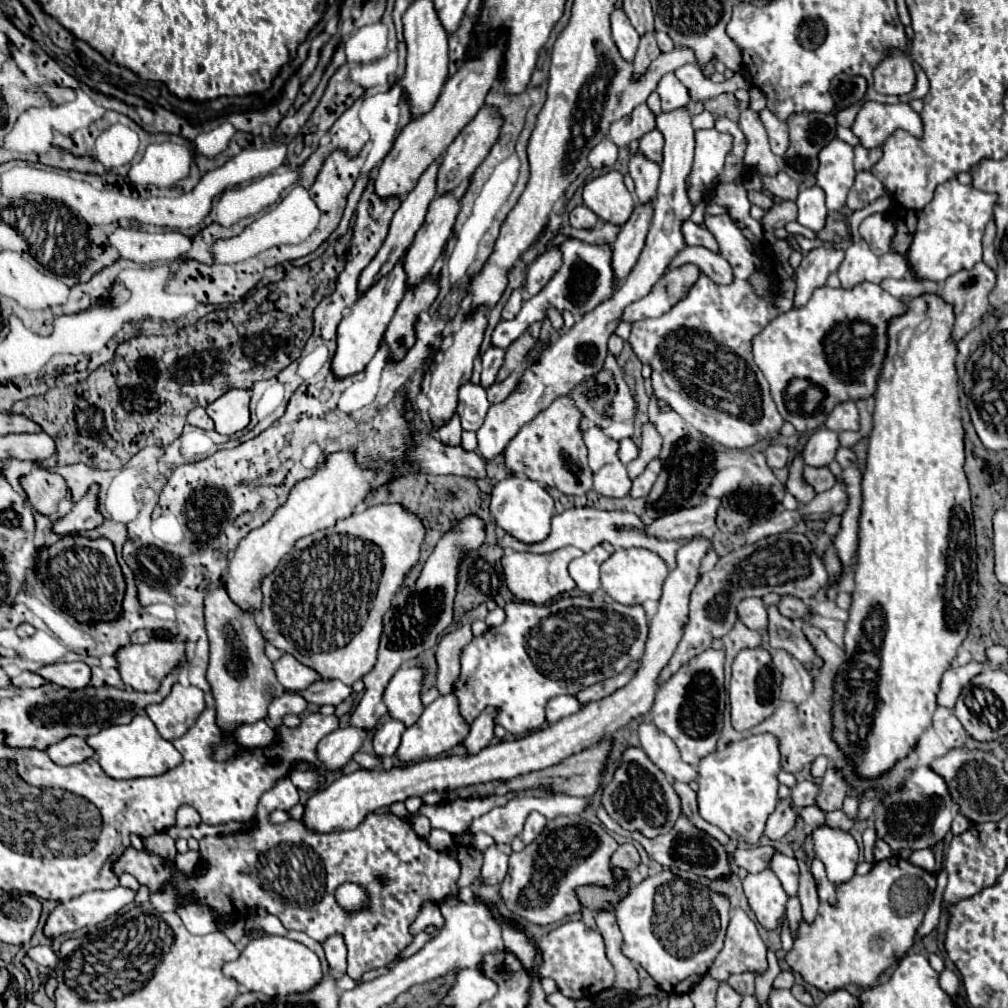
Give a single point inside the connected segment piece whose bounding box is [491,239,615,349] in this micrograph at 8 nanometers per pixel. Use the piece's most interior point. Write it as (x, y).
(585, 279)

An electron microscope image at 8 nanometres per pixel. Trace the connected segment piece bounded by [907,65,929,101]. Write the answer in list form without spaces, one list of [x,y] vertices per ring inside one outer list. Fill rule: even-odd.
[[[913,65],[913,67],[915,67],[917,79],[915,79],[915,89],[911,93],[907,93],[907,101],[911,101],[911,99],[923,99],[927,95],[927,91],[929,91],[929,79],[927,79],[925,71],[919,65]]]

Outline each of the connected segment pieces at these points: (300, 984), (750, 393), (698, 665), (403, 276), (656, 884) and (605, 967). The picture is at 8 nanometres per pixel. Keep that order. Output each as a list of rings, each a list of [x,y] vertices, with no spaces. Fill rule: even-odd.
[[[265,935],[255,941],[249,941],[249,945],[241,951],[241,957],[235,963],[223,965],[223,973],[227,977],[233,977],[245,989],[265,993],[269,997],[307,993],[323,979],[321,961],[311,949],[307,949],[303,943],[277,935]]]
[[[705,217],[707,229],[713,233],[721,247],[721,255],[729,261],[735,273],[735,281],[731,285],[713,285],[709,277],[701,275],[697,285],[689,291],[689,297],[685,301],[679,301],[671,311],[663,313],[657,319],[643,319],[635,321],[631,329],[629,343],[633,347],[633,353],[647,365],[653,367],[653,371],[661,373],[665,385],[669,389],[675,389],[681,393],[683,399],[687,399],[701,415],[699,417],[685,417],[697,431],[713,439],[715,443],[727,447],[727,449],[747,449],[757,445],[761,439],[773,439],[779,435],[779,429],[783,427],[783,417],[777,411],[771,395],[769,395],[769,383],[765,381],[765,375],[753,361],[751,341],[757,333],[763,331],[763,327],[777,317],[777,309],[769,305],[769,299],[761,299],[753,293],[751,285],[747,283],[747,277],[757,269],[757,263],[763,265],[763,253],[755,247],[747,247],[749,241],[745,241],[743,233],[731,221],[729,217]]]
[[[707,649],[705,653],[693,657],[693,661],[685,663],[667,683],[659,687],[659,691],[655,693],[655,703],[651,707],[653,725],[675,741],[681,751],[681,759],[693,767],[701,757],[715,751],[719,733],[723,729],[723,661],[725,651],[715,649]]]
[[[405,255],[395,263],[393,271],[385,277],[381,277],[377,283],[373,283],[365,293],[359,295],[355,301],[351,313],[341,319],[337,327],[337,351],[333,357],[333,371],[337,377],[347,377],[353,373],[359,373],[367,367],[367,363],[373,359],[373,355],[379,349],[379,343],[387,331],[389,321],[393,319],[393,313],[401,301],[401,297],[407,291],[407,273],[403,269]]]
[[[659,873],[631,887],[615,915],[623,933],[623,953],[639,963],[665,993],[681,995],[701,981],[721,951],[729,923],[729,901],[701,883]]]
[[[579,919],[567,921],[553,929],[551,933],[547,933],[537,943],[537,951],[541,957],[541,963],[537,965],[539,977],[551,977],[557,983],[559,991],[569,999],[587,999],[613,987],[615,971],[605,957],[603,937],[599,931],[589,929]]]

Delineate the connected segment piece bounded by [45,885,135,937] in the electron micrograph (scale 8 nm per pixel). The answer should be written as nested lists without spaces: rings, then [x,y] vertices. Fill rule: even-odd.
[[[117,885],[107,891],[87,891],[67,903],[55,907],[45,923],[45,935],[57,937],[61,933],[73,933],[87,925],[97,925],[107,917],[133,903],[135,891]]]

